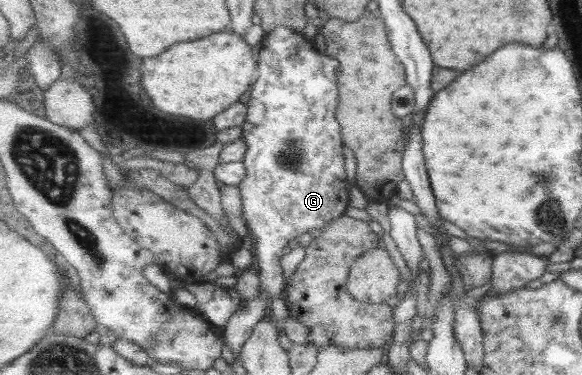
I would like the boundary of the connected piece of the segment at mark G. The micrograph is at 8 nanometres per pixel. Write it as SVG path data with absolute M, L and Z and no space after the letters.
M279 25L275 30L265 34L264 39L255 48L257 52L257 58L259 62L259 76L257 81L253 84L250 92L250 99L248 100L248 113L246 116L246 121L241 125L243 127L243 139L247 143L247 152L244 156L244 163L246 166L246 177L240 183L239 188L243 194L243 216L247 220L248 227L251 229L250 234L253 237L253 252L257 256L257 267L259 270L259 279L261 282L262 293L253 299L244 301L241 303L240 307L237 309L235 315L228 321L227 326L224 329L224 342L230 344L232 352L236 356L241 355L243 351L243 346L251 339L252 333L254 333L256 327L261 323L262 319L267 317L267 313L270 312L269 308L271 301L273 299L280 299L282 295L282 289L284 289L284 273L281 272L280 261L284 257L284 247L298 239L302 234L319 229L320 232L324 231L324 228L332 223L335 219L340 219L350 203L350 188L351 184L346 173L345 166L345 153L343 148L343 131L341 128L341 123L336 117L336 110L339 106L339 67L340 62L333 57L330 57L326 52L320 53L316 50L314 43L306 41L304 39L304 34L294 31L291 27L287 25Z

